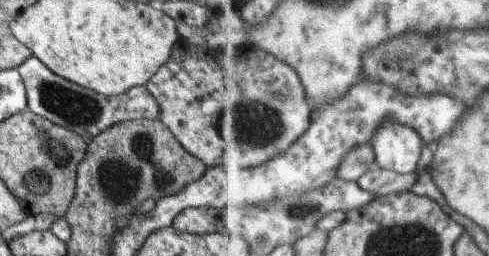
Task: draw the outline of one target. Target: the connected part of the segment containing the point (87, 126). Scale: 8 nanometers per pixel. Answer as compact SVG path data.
M29 56L16 70L26 91L26 111L44 117L58 126L68 127L87 142L109 125L141 118L157 120L159 117L158 103L144 84L130 87L119 95L107 97L58 76L35 56Z

